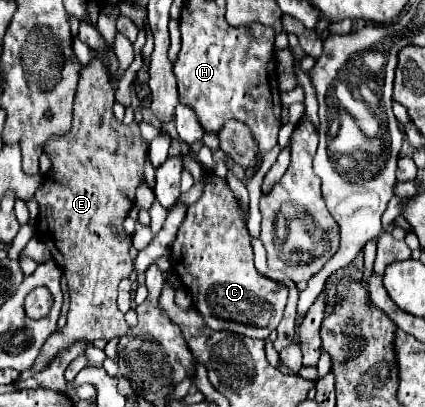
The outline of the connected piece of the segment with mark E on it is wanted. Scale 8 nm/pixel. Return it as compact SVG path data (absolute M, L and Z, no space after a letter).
M93 59L93 63L85 65L79 73L69 133L51 137L45 143L51 169L35 193L35 201L39 203L35 229L37 239L51 249L53 259L67 277L71 309L67 325L49 335L33 369L21 371L19 379L35 377L59 351L73 347L79 339L87 339L89 343L97 339L111 341L113 337L121 339L129 333L129 325L117 307L117 285L133 271L129 257L131 237L123 229L123 219L133 207L135 189L143 177L147 143L141 141L138 123L121 125L115 121L113 103L115 93L109 85L109 75L103 71L101 61Z

